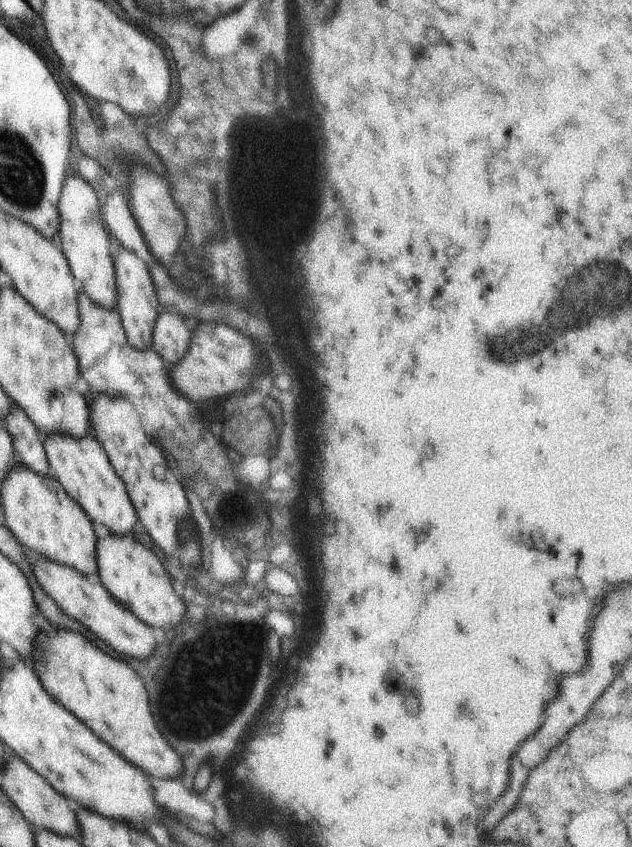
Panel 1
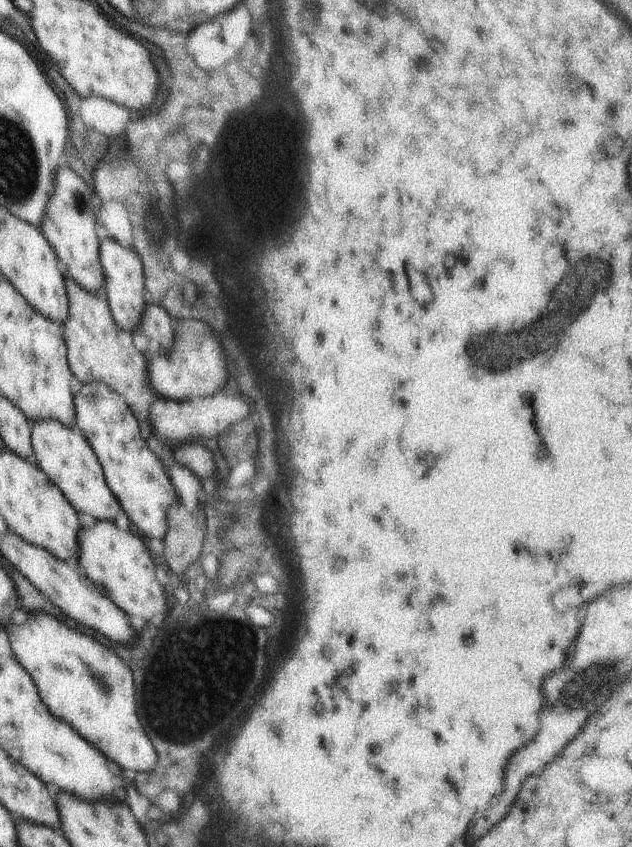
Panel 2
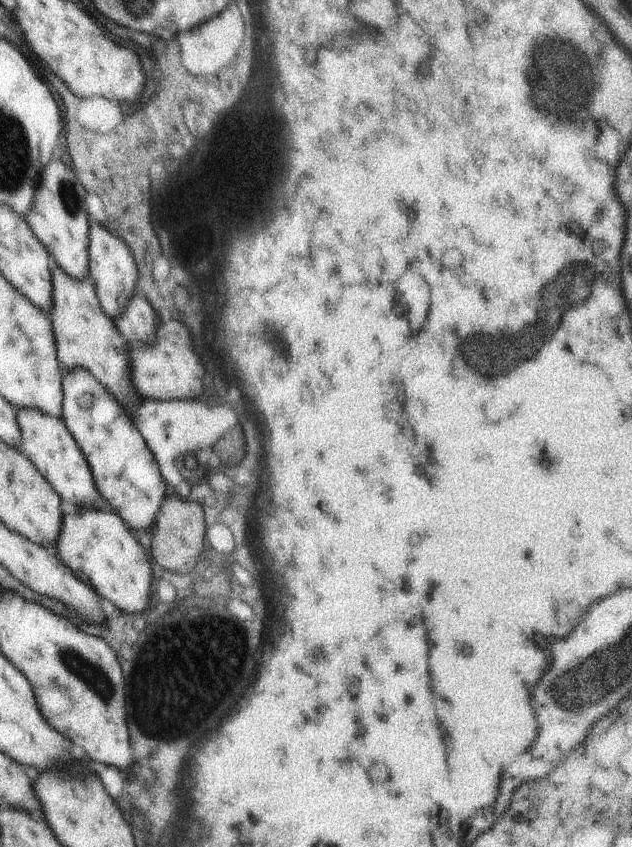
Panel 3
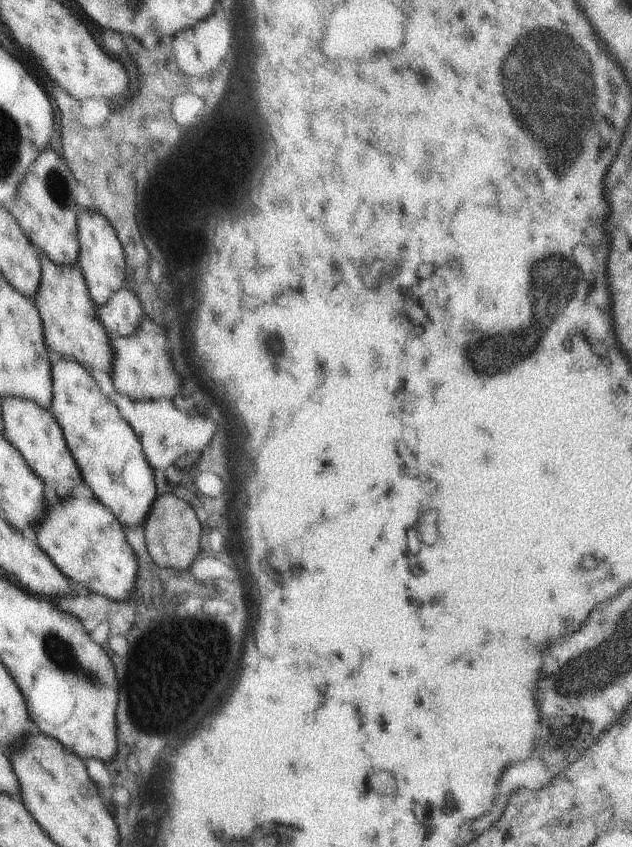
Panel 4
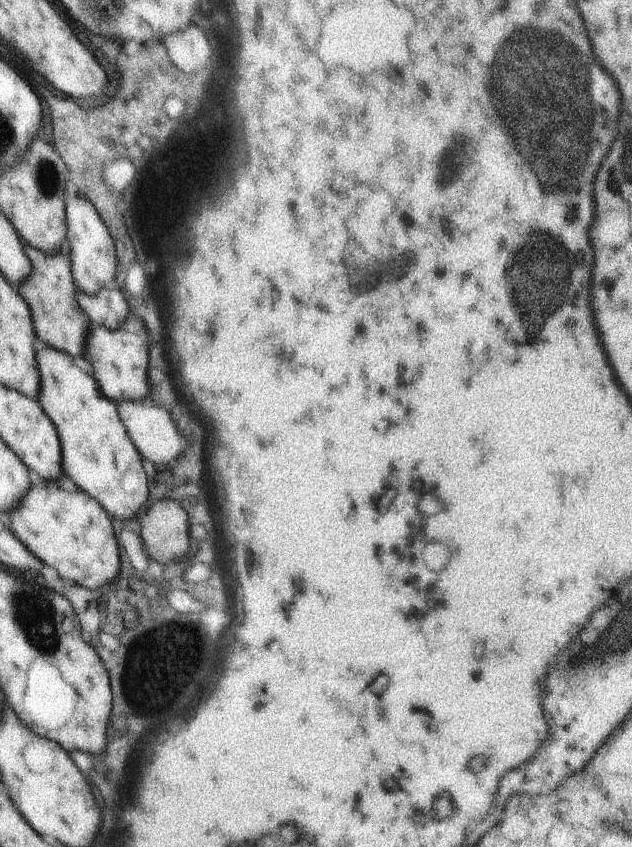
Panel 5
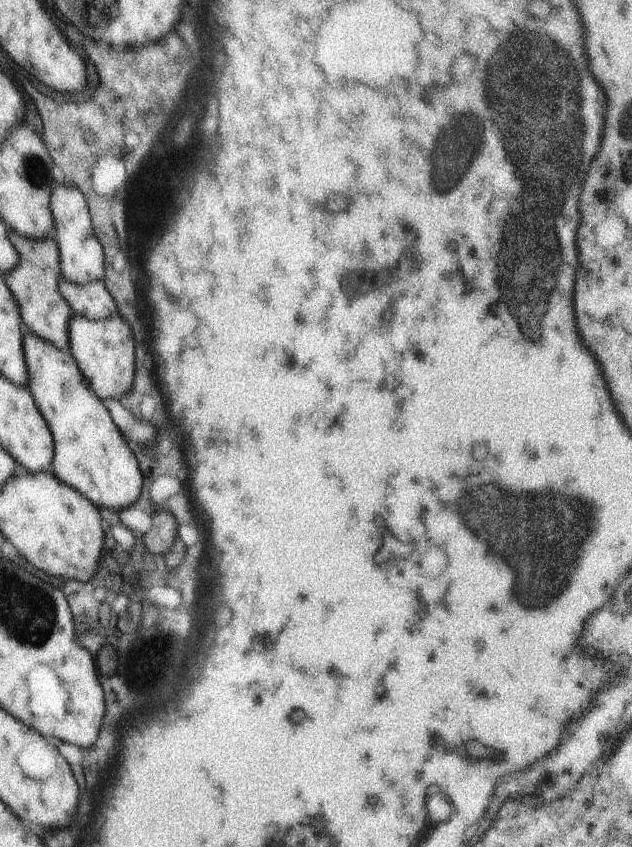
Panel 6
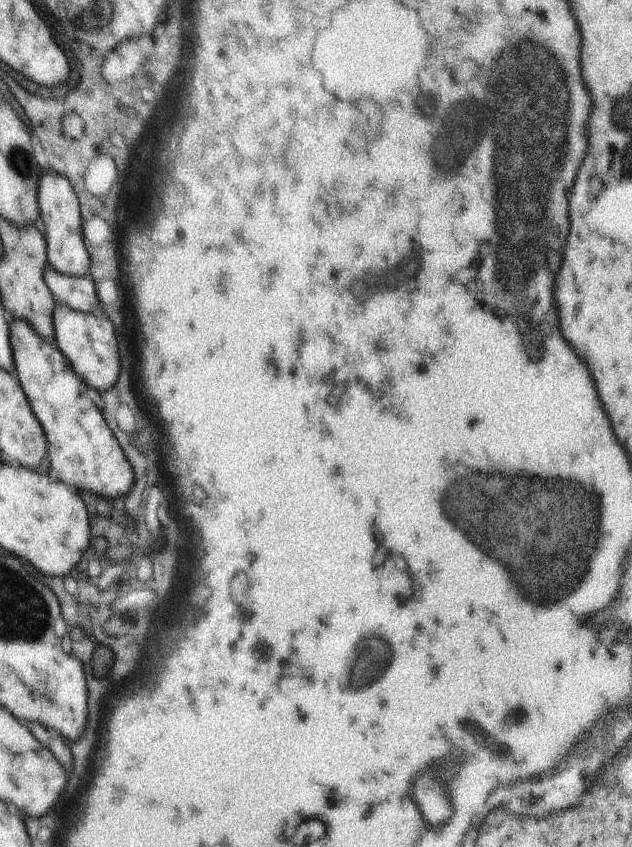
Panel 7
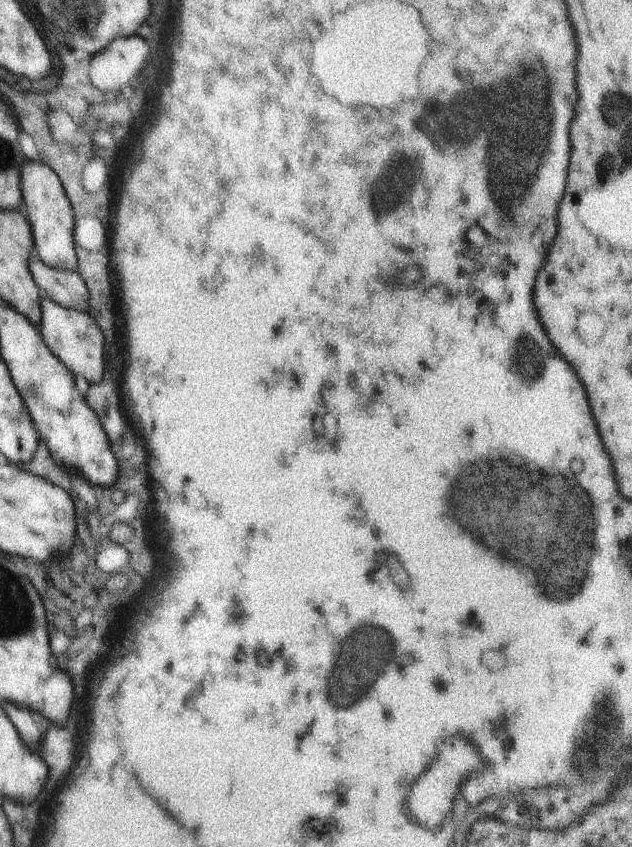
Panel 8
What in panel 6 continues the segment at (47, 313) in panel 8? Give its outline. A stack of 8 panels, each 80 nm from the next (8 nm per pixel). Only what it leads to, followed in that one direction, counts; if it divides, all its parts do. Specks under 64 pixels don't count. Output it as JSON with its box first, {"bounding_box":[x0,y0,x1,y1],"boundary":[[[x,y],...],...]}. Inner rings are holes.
{"bounding_box":[68,313,134,399],"boundary":[[[74,313],[68,321],[69,350],[81,373],[100,399],[116,399],[127,393],[134,380],[134,343],[130,327],[118,314],[92,320]]]}

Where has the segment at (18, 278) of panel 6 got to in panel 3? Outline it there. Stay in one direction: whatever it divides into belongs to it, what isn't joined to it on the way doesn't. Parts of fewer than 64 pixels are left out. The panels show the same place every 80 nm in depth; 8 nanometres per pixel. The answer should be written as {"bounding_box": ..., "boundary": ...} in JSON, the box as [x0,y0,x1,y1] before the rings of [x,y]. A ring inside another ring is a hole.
{"bounding_box":[46,267,138,402],"boundary":[[[60,267],[52,268],[51,279],[52,302],[46,314],[52,321],[59,368],[62,371],[76,367],[88,369],[96,380],[118,398],[118,402],[122,402],[124,392],[136,402],[138,396],[130,386],[131,372],[127,355],[130,347],[120,336],[113,320],[100,306],[93,280],[90,277],[83,279],[71,277]]]}

